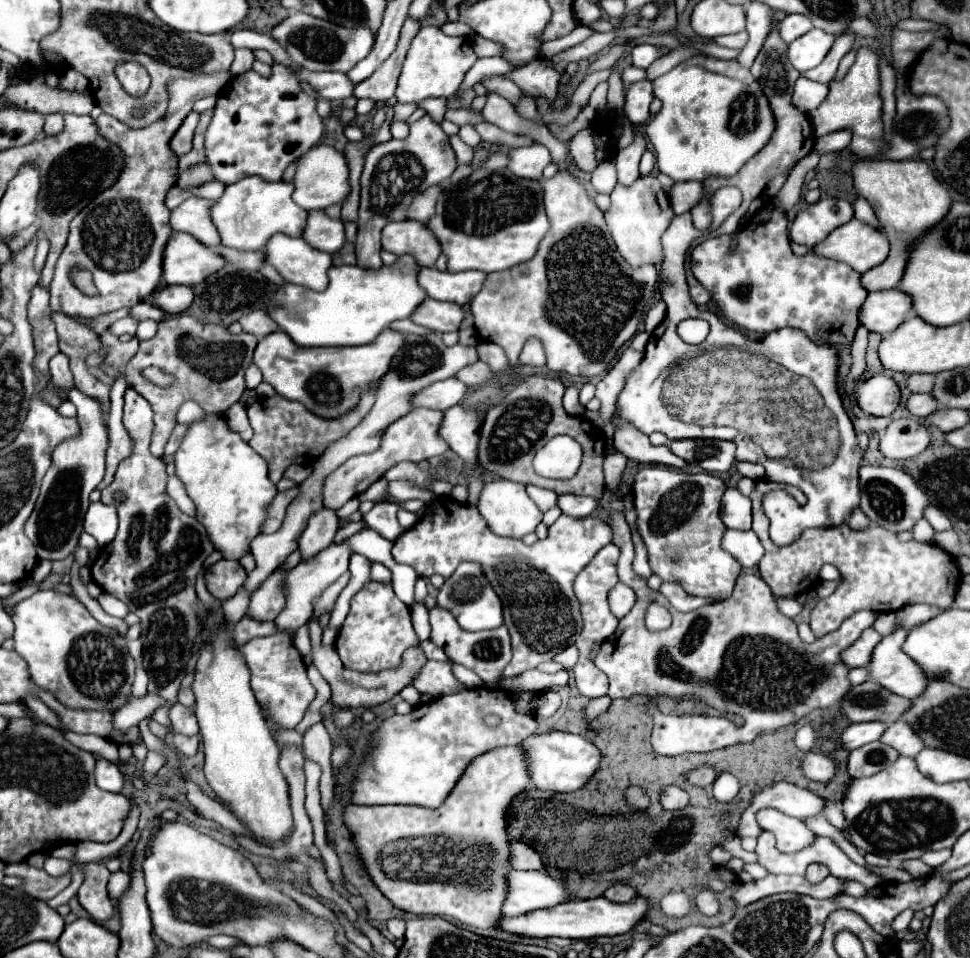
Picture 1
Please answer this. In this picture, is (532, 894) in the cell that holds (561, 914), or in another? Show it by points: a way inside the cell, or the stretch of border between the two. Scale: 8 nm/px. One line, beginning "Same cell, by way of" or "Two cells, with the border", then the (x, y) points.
Two cells, with the border (502, 915), (518, 916), (533, 910), (552, 908), (557, 904), (570, 901), (570, 899)

